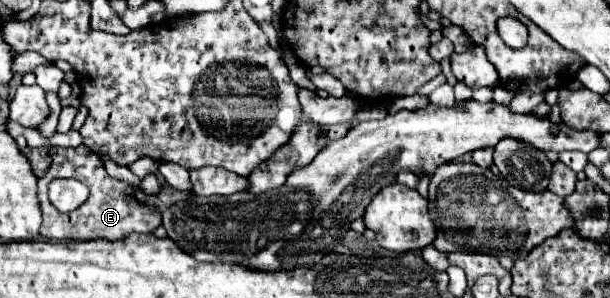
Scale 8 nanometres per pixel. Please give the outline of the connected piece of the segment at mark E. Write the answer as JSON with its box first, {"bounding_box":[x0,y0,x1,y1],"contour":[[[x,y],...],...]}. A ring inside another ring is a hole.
{"bounding_box":[39,144,175,242],"contour":[[[83,144],[77,148],[51,148],[51,168],[43,178],[39,178],[39,204],[43,212],[43,224],[41,224],[41,236],[63,242],[63,240],[121,240],[133,232],[151,234],[161,224],[161,214],[167,210],[167,206],[175,204],[175,188],[167,182],[161,184],[161,190],[157,194],[145,194],[137,186],[129,186],[123,180],[111,178],[97,154],[91,154]],[[53,178],[75,178],[89,186],[89,198],[83,202],[75,212],[61,214],[57,212],[49,198],[47,198],[47,184]]]}

